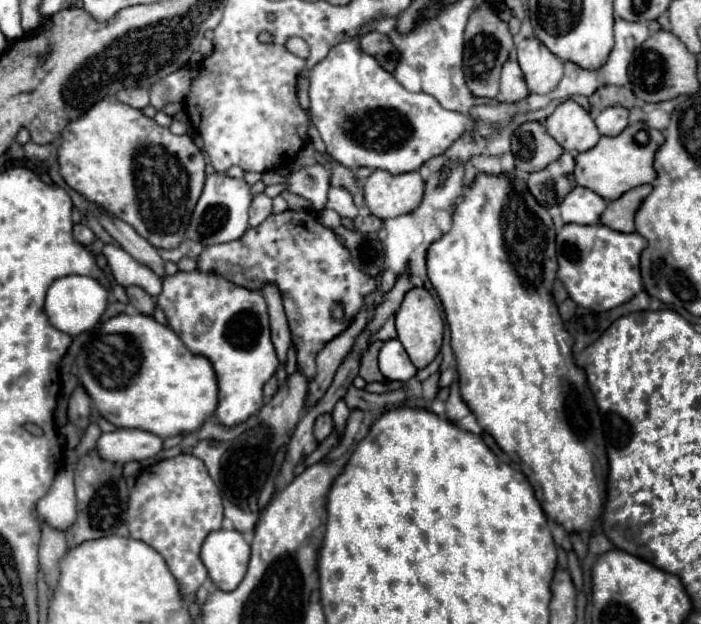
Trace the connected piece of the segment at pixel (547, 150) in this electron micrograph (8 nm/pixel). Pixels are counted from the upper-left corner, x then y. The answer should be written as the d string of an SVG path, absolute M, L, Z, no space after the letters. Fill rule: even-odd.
M525 122L515 128L511 138L515 166L521 172L537 172L557 160L563 152L559 142L543 128L541 122Z

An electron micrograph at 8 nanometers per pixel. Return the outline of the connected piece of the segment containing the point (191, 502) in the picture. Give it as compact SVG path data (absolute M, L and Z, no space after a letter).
M179 454L143 468L137 478L127 510L129 534L135 540L149 544L167 562L179 584L179 594L189 598L207 578L207 568L199 558L201 544L209 532L221 528L223 502L217 484L211 480L203 460L193 454Z

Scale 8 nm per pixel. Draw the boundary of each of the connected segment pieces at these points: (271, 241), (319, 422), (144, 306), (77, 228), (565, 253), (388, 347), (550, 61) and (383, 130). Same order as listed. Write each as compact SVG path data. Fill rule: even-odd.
M287 210L271 214L257 228L249 228L239 240L207 246L197 262L199 270L219 274L251 290L261 290L267 282L279 286L291 340L297 348L297 366L307 378L315 376L317 352L349 328L357 312L365 306L365 298L377 290L375 280L353 266L349 250L313 212ZM335 302L343 302L345 306L345 320L341 322L331 318L331 306Z
M323 414L315 420L315 438L319 442L323 442L329 434L333 432L333 422L331 422L331 416L329 414Z
M131 286L131 288L125 288L127 290L127 296L129 296L129 302L141 312L141 314L153 314L155 310L155 300L143 290L143 288L137 288L137 286Z
M75 224L75 226L73 226L73 236L75 236L75 240L77 240L79 244L83 244L83 246L91 246L93 240L95 240L95 234L93 234L85 224Z
M565 224L557 234L557 262L559 280L563 282L569 298L589 310L611 310L623 302L629 302L643 290L639 256L647 246L647 240L637 232L623 234L607 226L579 226Z
M387 340L379 352L379 368L387 380L407 382L417 374L417 368L409 360L403 344L399 340Z
M525 38L519 42L517 60L525 74L529 92L547 94L559 84L563 76L563 62L537 38Z
M359 38L341 42L329 50L329 54L317 62L309 72L309 112L327 152L347 168L371 168L387 170L391 174L403 174L419 170L427 160L441 156L463 132L477 126L475 118L463 112L445 110L433 96L425 92L407 92L391 72L383 70L377 60L359 48Z

